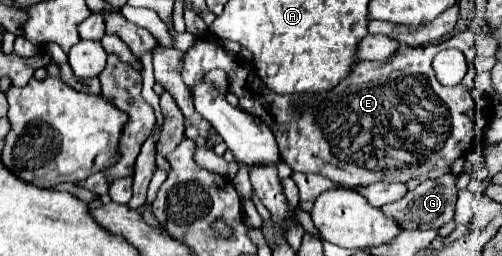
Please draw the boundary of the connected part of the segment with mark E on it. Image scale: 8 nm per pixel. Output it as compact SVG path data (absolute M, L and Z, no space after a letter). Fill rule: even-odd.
M464 30L456 34L454 38L440 42L440 44L428 44L428 46L400 46L394 56L390 56L384 62L358 62L356 68L352 68L352 76L344 80L344 84L338 84L330 92L320 92L314 96L276 96L276 92L270 92L260 84L260 78L250 68L248 62L236 60L236 56L228 54L220 46L216 46L216 40L212 36L198 38L196 44L184 54L184 66L182 66L182 78L188 84L188 88L194 86L198 78L202 78L212 68L226 70L230 92L234 92L240 98L240 108L262 118L268 122L268 116L272 118L272 130L280 146L282 160L294 170L294 172L312 172L322 174L330 178L336 184L346 186L368 186L374 182L408 182L412 178L426 176L428 172L436 168L450 170L454 160L460 158L464 152L468 152L470 144L476 138L476 120L478 130L486 126L486 116L478 108L476 116L476 102L470 96L476 88L476 38L472 30ZM446 48L458 48L466 54L470 72L458 86L442 86L436 80L436 74L432 70L432 60L440 50Z

